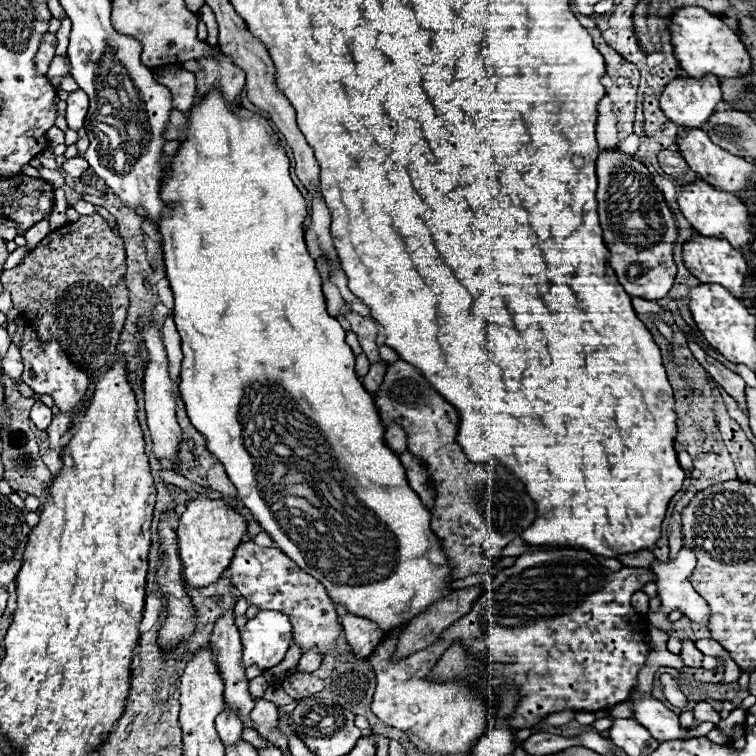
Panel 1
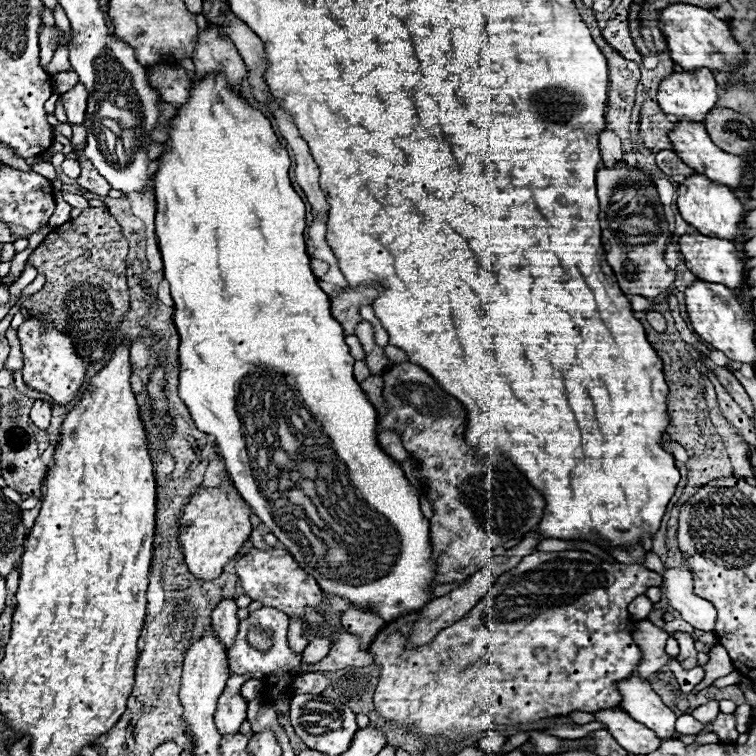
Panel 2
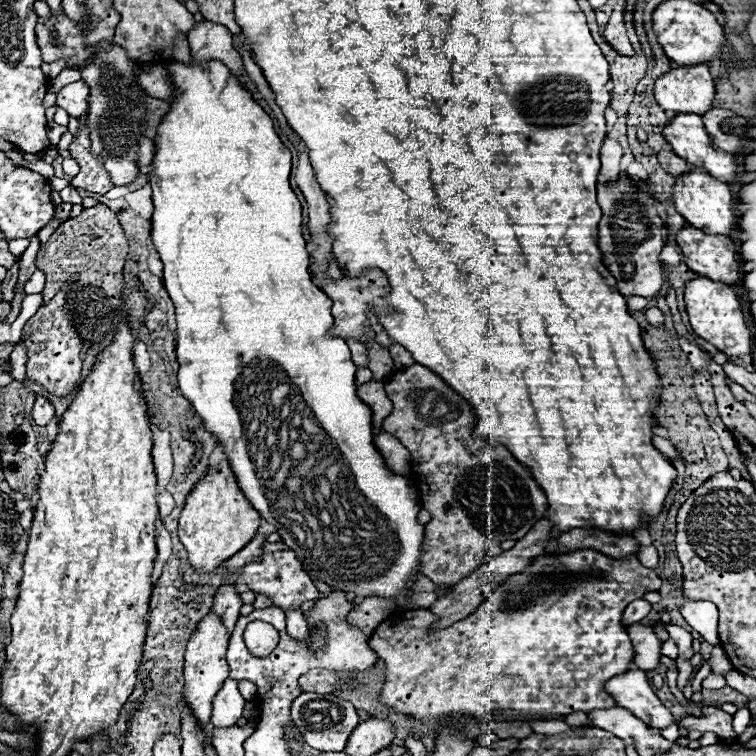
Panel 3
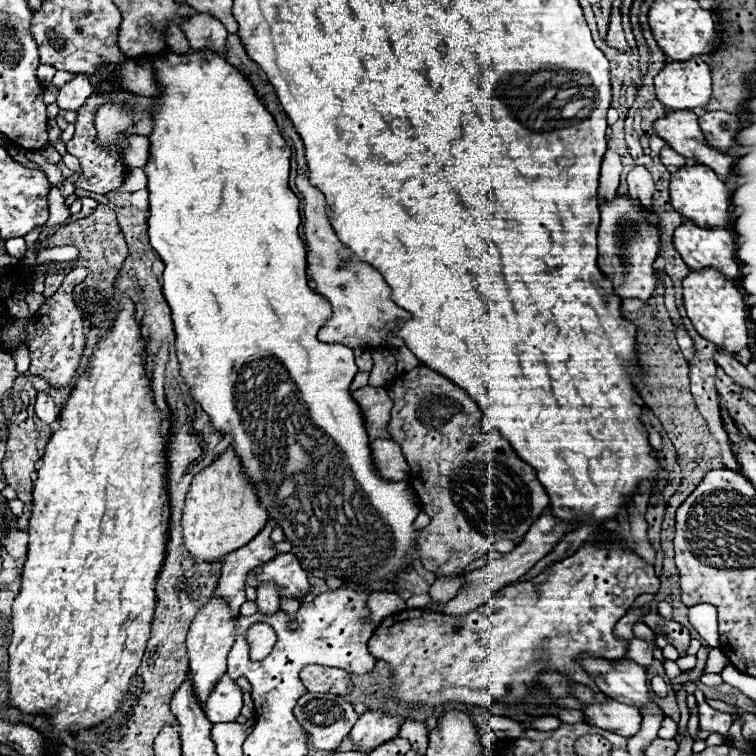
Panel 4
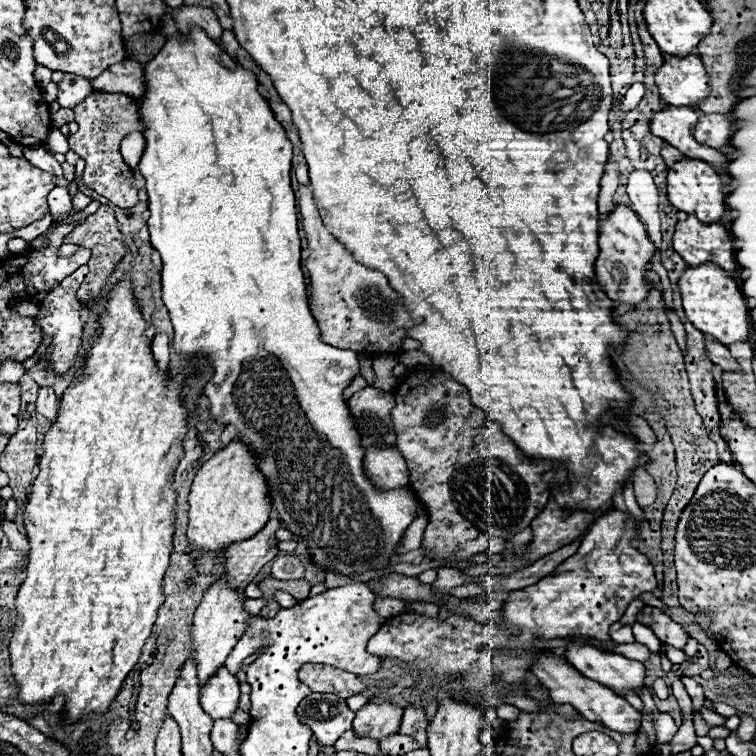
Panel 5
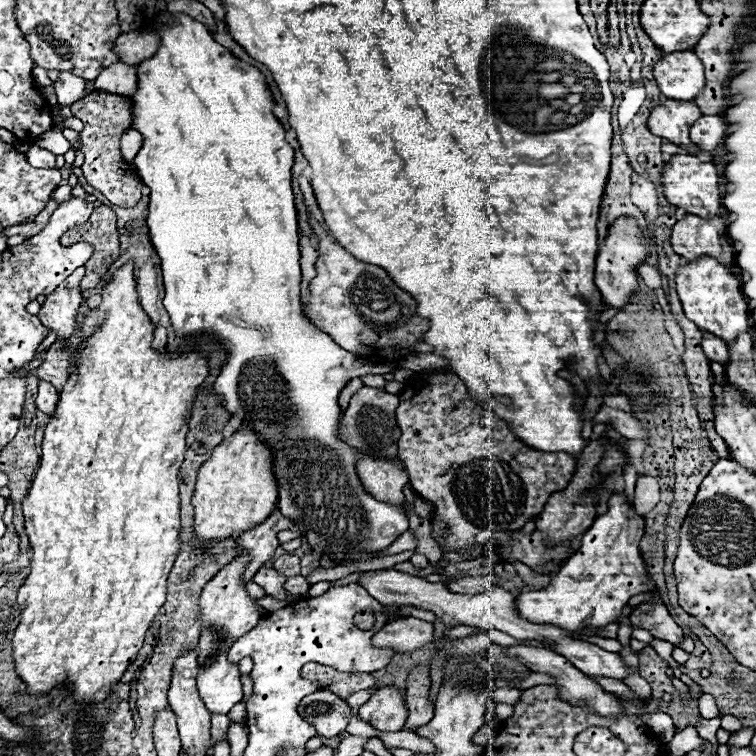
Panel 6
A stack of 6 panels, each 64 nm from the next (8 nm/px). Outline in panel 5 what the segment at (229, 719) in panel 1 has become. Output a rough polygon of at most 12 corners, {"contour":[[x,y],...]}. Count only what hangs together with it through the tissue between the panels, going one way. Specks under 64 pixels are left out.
{"contour":[[218,668],[200,686],[200,704],[214,718],[238,708],[236,674]]}

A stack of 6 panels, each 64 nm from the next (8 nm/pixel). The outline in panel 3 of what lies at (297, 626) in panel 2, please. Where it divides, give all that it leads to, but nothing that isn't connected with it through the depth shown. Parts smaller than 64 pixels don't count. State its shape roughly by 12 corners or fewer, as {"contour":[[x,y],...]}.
{"contour":[[288,610],[288,634],[296,640],[308,636],[302,610]]}

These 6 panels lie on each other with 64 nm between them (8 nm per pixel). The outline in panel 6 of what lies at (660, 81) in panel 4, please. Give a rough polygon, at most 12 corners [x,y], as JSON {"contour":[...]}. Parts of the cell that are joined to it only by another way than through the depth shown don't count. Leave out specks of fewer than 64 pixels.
{"contour":[[692,50],[664,54],[654,64],[662,94],[694,100],[704,66]]}

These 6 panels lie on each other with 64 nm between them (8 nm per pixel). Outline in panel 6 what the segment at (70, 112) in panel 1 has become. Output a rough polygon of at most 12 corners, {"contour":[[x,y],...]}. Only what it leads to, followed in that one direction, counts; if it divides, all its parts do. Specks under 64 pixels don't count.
{"contour":[[60,74],[54,82],[58,102],[80,100],[86,80]]}

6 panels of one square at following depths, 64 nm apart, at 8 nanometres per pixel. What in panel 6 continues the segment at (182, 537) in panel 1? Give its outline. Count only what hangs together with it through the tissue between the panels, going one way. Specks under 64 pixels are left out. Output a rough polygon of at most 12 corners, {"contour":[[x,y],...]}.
{"contour":[[250,426],[202,464],[202,540],[236,538],[276,508],[274,452]]}

